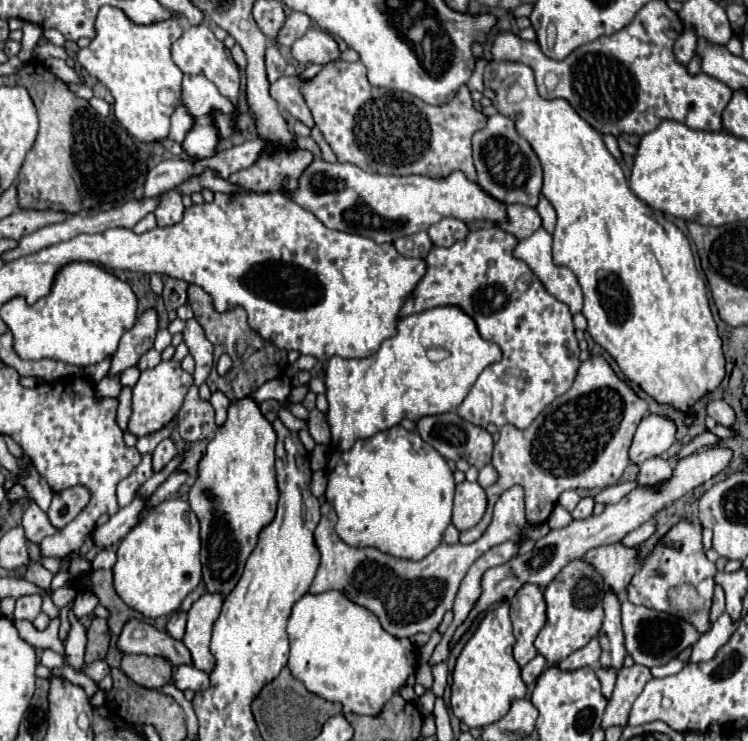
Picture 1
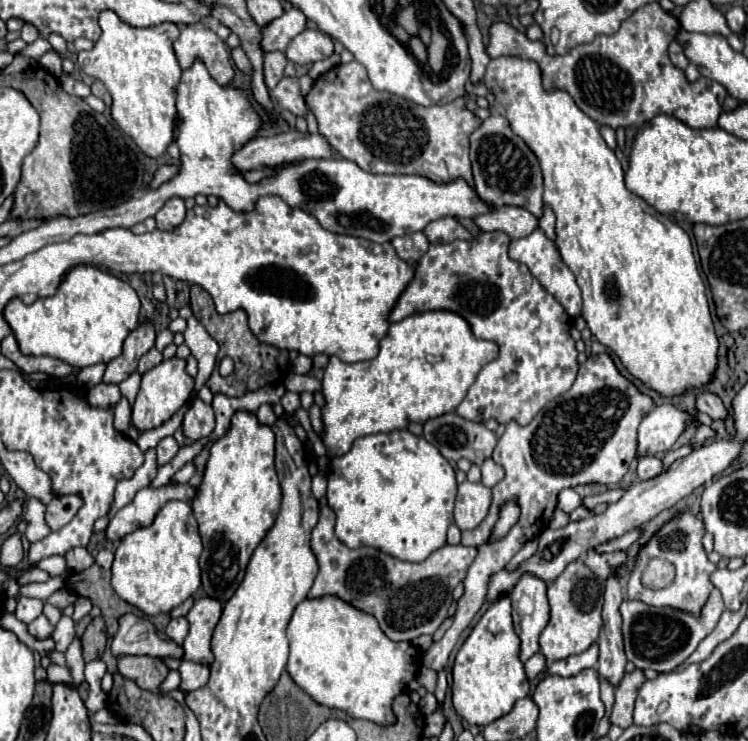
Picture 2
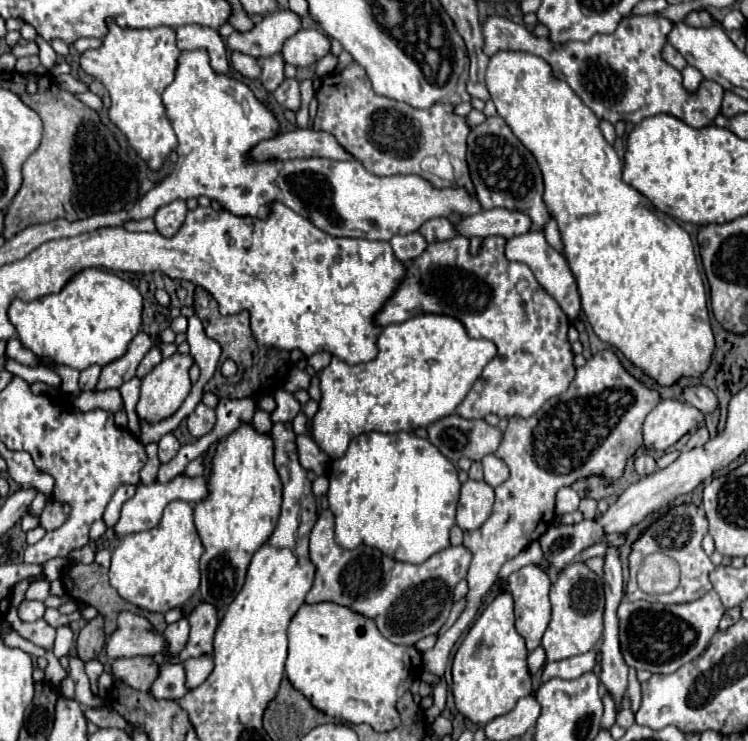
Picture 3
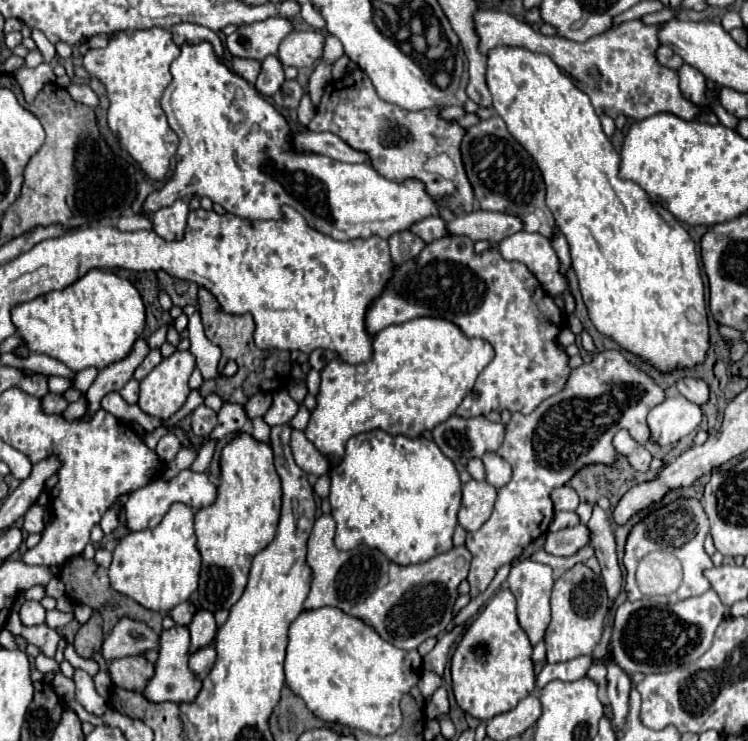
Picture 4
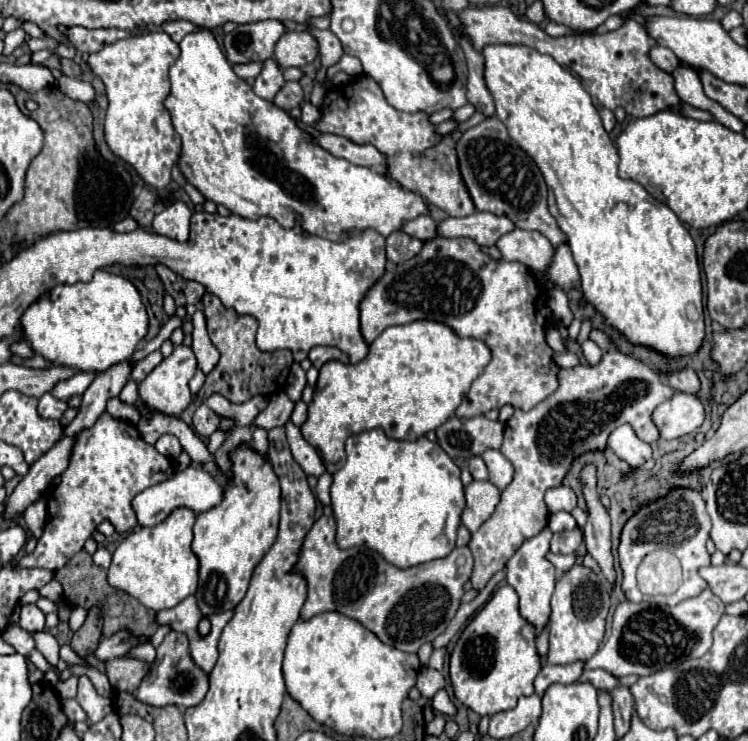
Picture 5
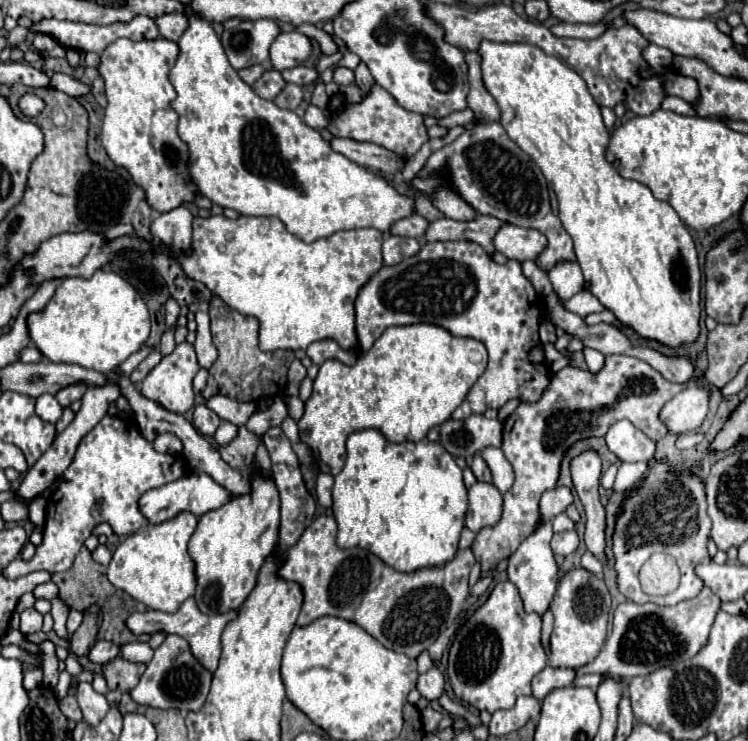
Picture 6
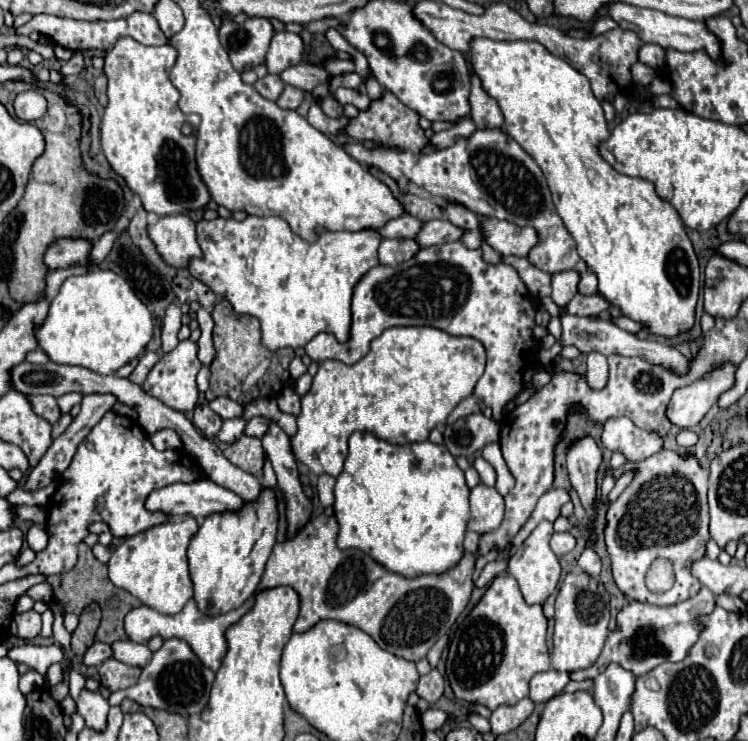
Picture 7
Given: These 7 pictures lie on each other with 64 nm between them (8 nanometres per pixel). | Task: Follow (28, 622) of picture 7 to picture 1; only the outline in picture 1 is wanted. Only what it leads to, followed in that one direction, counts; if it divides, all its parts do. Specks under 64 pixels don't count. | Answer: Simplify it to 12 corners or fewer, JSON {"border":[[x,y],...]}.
{"border":[[40,594],[20,596],[14,618],[34,620],[40,614]]}

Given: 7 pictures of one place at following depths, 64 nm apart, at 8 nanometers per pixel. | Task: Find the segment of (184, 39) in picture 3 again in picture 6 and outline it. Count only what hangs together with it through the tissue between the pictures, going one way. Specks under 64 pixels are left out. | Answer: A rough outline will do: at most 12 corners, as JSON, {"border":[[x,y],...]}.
{"border":[[184,14],[156,18],[160,36],[176,42],[188,28]]}

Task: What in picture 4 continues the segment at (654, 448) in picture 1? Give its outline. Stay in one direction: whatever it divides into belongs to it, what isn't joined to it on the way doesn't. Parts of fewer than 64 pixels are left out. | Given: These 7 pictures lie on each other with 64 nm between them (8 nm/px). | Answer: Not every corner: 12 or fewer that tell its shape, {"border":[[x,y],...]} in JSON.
{"border":[[668,396],[648,414],[650,440],[676,444],[702,422],[700,406]]}

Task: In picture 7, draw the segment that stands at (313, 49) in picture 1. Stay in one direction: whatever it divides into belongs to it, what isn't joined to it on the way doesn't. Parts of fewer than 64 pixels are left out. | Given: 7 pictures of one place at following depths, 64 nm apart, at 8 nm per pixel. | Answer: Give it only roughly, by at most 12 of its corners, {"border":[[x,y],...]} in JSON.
{"border":[[278,32],[266,54],[270,74],[304,56],[298,34]]}

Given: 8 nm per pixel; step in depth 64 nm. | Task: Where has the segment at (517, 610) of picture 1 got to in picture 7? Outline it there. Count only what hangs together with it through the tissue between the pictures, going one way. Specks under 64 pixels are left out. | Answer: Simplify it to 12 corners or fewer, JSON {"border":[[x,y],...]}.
{"border":[[540,522],[508,562],[528,604],[558,588],[560,564]]}

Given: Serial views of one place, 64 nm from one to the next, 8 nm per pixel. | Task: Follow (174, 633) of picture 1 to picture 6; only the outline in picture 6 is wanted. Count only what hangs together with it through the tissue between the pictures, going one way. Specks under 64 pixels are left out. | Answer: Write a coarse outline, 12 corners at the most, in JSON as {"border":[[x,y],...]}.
{"border":[[168,634],[130,690],[152,708],[200,710],[212,672]]}

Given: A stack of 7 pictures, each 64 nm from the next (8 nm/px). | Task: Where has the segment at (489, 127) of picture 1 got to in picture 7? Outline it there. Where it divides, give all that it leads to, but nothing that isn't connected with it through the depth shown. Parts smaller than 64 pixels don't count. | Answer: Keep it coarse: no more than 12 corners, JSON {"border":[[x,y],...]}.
{"border":[[500,128],[418,156],[360,142],[360,164],[536,228],[528,260],[596,294],[534,158]]}

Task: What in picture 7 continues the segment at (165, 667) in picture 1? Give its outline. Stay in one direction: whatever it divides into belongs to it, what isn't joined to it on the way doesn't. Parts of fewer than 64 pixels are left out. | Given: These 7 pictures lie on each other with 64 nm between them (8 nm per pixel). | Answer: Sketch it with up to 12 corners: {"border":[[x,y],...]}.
{"border":[[110,658],[100,666],[100,684],[112,692],[138,682],[142,668]]}

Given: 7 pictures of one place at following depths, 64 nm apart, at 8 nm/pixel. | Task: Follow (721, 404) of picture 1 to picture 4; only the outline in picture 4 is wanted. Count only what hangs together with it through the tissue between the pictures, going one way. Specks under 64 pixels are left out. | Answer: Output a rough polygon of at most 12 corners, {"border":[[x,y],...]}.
{"border":[[696,378],[676,384],[690,402],[704,406],[710,398],[708,384]]}

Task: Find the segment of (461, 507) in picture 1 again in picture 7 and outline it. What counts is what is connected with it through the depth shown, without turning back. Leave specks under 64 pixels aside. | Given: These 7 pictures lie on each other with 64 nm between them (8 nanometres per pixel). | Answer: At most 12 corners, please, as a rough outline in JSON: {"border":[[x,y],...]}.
{"border":[[496,488],[470,490],[468,528],[484,534],[500,526],[504,498]]}

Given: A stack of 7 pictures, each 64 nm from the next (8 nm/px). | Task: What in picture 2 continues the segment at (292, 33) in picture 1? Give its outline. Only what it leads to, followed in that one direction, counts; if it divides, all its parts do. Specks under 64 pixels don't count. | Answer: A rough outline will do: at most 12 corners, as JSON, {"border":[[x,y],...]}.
{"border":[[290,8],[262,28],[262,48],[284,52],[306,30],[306,16]]}

